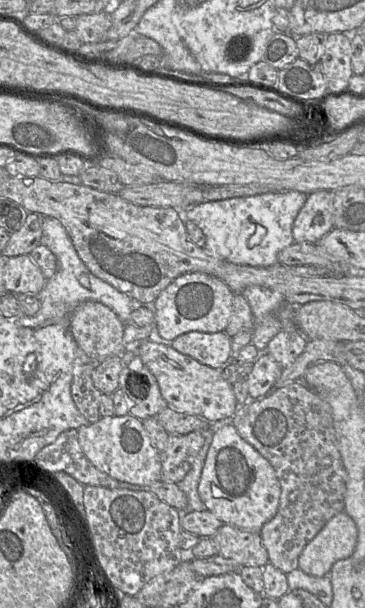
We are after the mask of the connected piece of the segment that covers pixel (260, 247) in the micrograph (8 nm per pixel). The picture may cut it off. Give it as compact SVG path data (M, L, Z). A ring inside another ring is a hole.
M287 191L236 197L198 204L187 208L186 215L188 220L202 229L206 237L204 249L211 255L234 264L269 267L279 263L279 253L295 242L292 234L293 224L307 196L299 191Z

